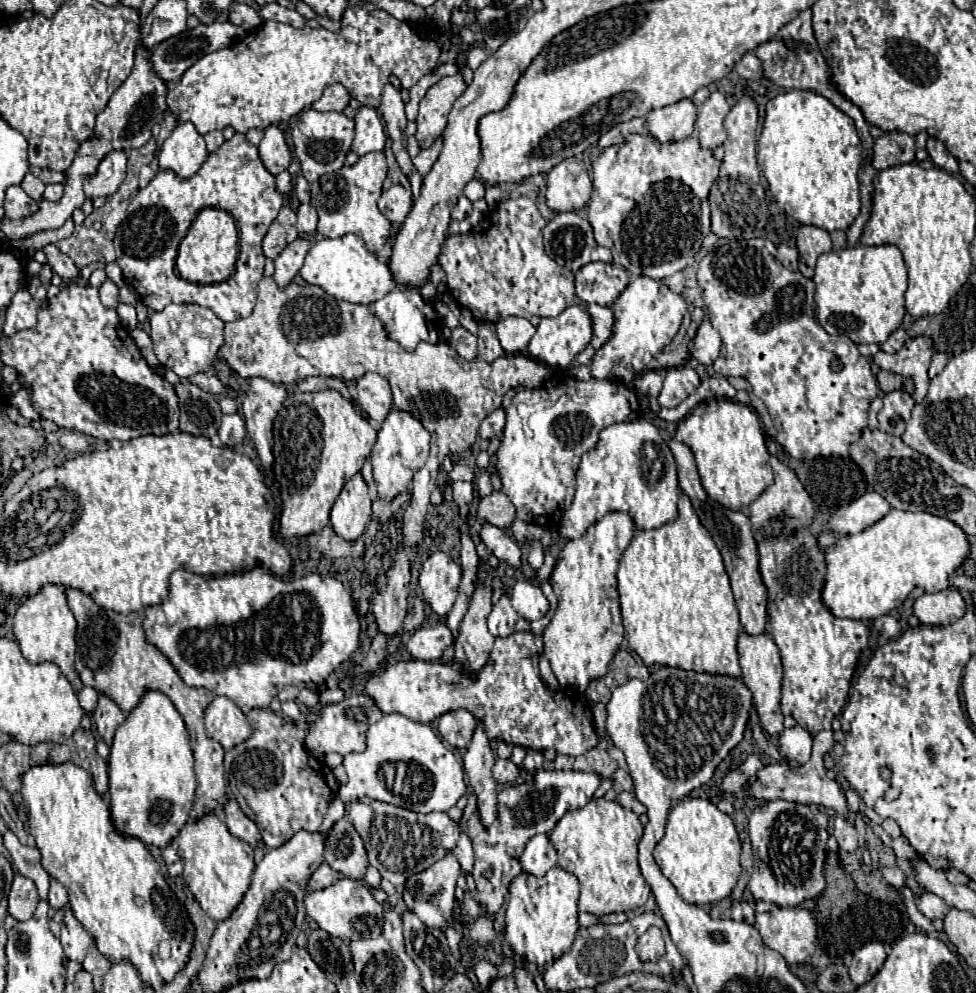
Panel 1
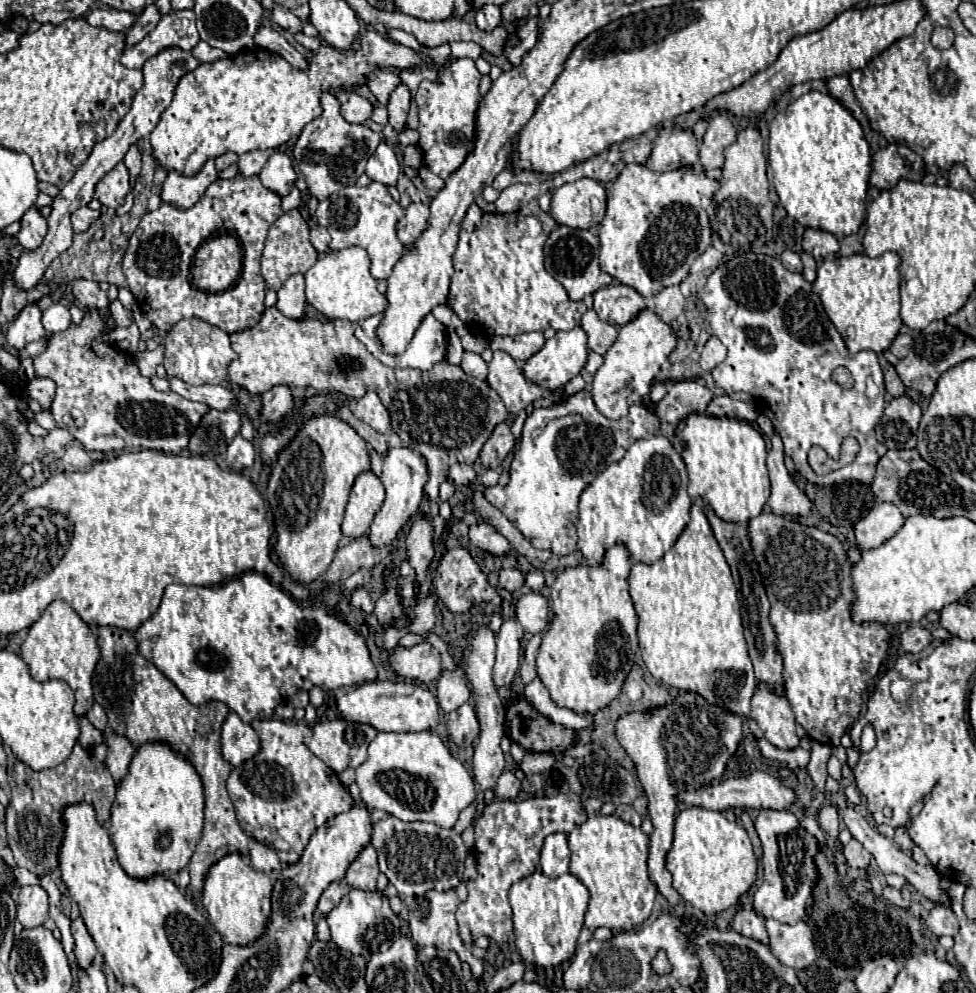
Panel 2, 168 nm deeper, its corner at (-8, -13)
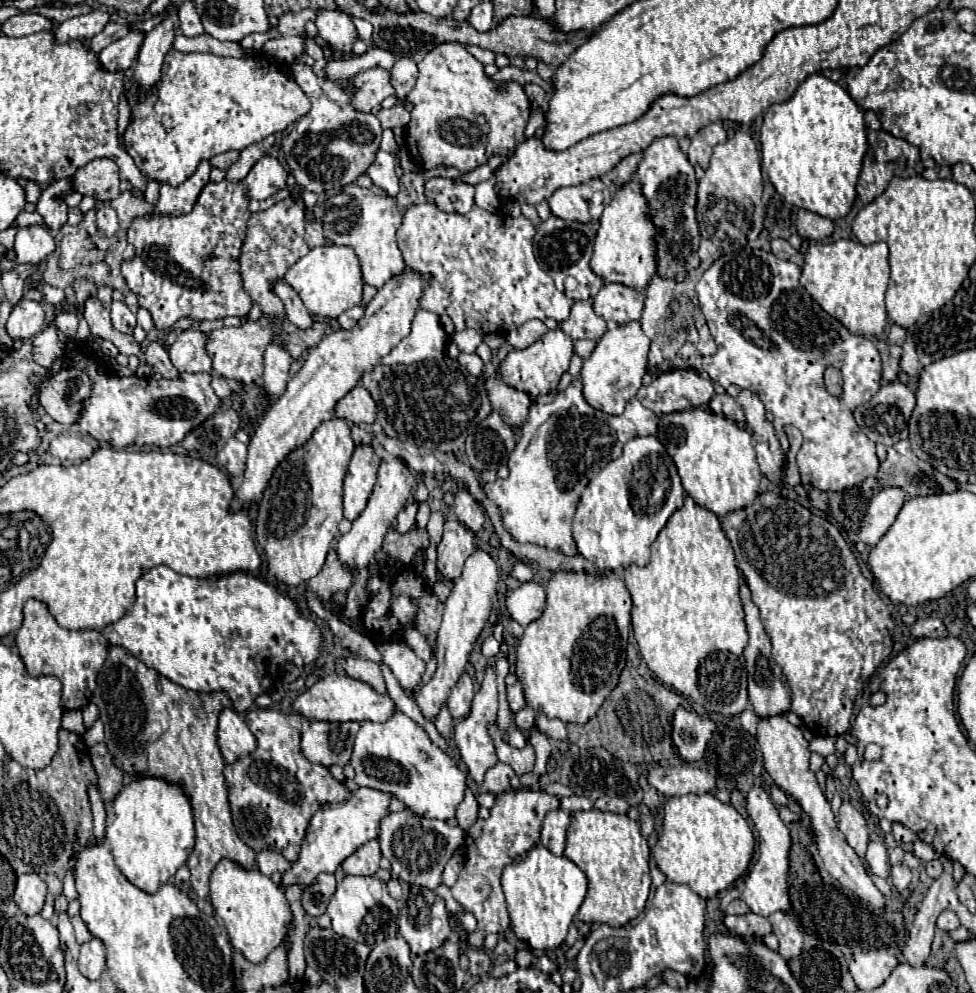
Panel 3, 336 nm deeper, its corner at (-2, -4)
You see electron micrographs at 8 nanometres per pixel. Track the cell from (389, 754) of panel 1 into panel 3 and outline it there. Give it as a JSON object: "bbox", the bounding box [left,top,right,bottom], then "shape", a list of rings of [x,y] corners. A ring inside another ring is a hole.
{"bbox":[350,710,464,820],"shape":[[[394,710],[382,724],[360,724],[350,764],[356,770],[354,780],[358,786],[390,792],[422,818],[450,820],[454,818],[458,804],[464,800],[464,772],[460,772],[456,762],[428,738],[424,728],[420,728],[400,710]]]}

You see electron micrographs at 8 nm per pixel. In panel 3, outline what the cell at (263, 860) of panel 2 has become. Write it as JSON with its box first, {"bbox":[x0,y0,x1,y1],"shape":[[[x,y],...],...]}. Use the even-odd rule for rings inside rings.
{"bbox":[256,850,292,876],"shape":[[[262,850],[258,856],[256,856],[256,860],[258,860],[258,868],[260,868],[260,872],[262,874],[266,874],[266,876],[270,876],[272,872],[286,872],[292,864],[284,858],[284,856],[280,856],[278,852],[274,852],[274,850]]]}

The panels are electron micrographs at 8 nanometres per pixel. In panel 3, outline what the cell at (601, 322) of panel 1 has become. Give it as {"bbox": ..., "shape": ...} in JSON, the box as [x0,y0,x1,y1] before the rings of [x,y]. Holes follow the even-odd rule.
{"bbox":[560,300,606,340],"shape":[[[578,300],[570,310],[568,320],[560,324],[560,330],[564,330],[572,340],[598,340],[606,332],[606,322],[596,316],[590,300]]]}

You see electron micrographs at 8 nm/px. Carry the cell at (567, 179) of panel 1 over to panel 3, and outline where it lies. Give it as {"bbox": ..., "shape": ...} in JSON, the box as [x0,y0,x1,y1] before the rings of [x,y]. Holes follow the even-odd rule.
{"bbox":[547,179,611,224],"shape":[[[601,179],[577,186],[558,188],[547,200],[554,216],[562,220],[576,220],[582,224],[596,222],[611,199],[610,191]]]}

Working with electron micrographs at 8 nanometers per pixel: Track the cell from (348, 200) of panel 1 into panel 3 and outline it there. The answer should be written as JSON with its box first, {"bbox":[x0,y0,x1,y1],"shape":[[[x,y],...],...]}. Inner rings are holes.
{"bbox":[314,184,406,288],"shape":[[[348,184],[336,196],[334,196],[334,190],[322,192],[314,208],[314,218],[322,222],[324,236],[328,240],[340,246],[354,248],[360,260],[362,278],[366,284],[374,288],[382,288],[388,280],[392,280],[394,276],[406,270],[402,252],[398,250],[398,244],[396,244],[396,230],[402,224],[402,214],[398,212],[394,198],[376,196],[368,188]]]}

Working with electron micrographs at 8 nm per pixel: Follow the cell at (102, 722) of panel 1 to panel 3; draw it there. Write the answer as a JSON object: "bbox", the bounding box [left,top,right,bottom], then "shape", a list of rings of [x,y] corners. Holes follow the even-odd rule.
{"bbox":[90,744,122,802],"shape":[[[96,744],[90,748],[90,758],[92,758],[92,764],[94,764],[94,770],[98,774],[98,786],[100,786],[100,792],[102,792],[102,798],[104,802],[112,802],[118,792],[122,790],[122,770],[118,770],[106,750],[106,744]]]}

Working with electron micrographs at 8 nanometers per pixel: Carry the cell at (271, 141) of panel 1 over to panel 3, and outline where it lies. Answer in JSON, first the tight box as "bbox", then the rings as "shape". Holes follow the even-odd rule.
{"bbox":[242,156,288,202],"shape":[[[264,156],[252,166],[242,184],[246,186],[246,196],[260,202],[282,190],[286,186],[286,176],[288,172],[276,158]]]}

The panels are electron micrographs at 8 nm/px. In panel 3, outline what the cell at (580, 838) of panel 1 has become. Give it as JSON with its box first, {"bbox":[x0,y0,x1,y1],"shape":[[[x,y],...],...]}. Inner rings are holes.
{"bbox":[564,812,650,928],"shape":[[[574,812],[564,856],[572,860],[588,878],[588,894],[576,914],[580,922],[620,928],[644,910],[650,892],[650,848],[646,838],[640,834],[638,822],[630,820],[626,814],[614,812]]]}

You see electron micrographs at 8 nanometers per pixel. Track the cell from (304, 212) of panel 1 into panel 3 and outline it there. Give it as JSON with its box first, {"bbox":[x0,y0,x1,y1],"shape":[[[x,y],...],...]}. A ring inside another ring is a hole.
{"bbox":[304,222,326,248],"shape":[[[310,222],[310,224],[306,226],[306,236],[304,236],[304,240],[306,240],[306,244],[308,244],[310,248],[324,246],[324,244],[326,244],[326,238],[324,238],[324,234],[322,234],[322,226],[320,226],[318,222]]]}

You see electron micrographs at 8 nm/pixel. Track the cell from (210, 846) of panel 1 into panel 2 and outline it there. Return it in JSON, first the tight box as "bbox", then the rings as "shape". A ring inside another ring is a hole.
{"bbox":[202,853,270,945],"shape":[[[228,853],[208,869],[204,879],[202,903],[210,915],[210,923],[226,943],[248,945],[256,941],[264,931],[270,913],[270,895],[270,877],[250,867],[240,853]]]}

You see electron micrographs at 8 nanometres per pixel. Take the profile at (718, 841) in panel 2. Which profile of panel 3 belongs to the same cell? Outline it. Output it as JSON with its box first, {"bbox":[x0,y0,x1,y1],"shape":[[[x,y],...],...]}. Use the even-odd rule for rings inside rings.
{"bbox":[654,792,752,898],"shape":[[[712,792],[686,794],[666,800],[654,858],[668,880],[688,884],[698,896],[712,898],[720,890],[732,886],[734,880],[746,872],[752,852],[752,830],[732,804],[720,802]]]}

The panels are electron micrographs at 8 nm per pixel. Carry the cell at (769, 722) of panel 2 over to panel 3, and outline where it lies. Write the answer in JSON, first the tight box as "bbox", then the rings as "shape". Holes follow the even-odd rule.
{"bbox":[758,714,886,910],"shape":[[[784,714],[770,716],[770,718],[760,718],[760,722],[758,722],[758,744],[760,744],[762,754],[764,754],[766,772],[772,776],[772,780],[778,784],[778,788],[782,788],[790,798],[794,798],[800,804],[800,808],[810,816],[812,830],[814,830],[814,836],[816,836],[816,844],[818,844],[818,854],[820,854],[828,874],[832,878],[836,878],[842,884],[842,888],[856,894],[868,906],[884,910],[886,908],[886,896],[874,886],[874,882],[870,880],[870,876],[868,876],[866,868],[862,866],[858,854],[846,842],[844,834],[840,832],[840,828],[836,824],[830,802],[826,800],[822,788],[818,786],[818,780],[816,780],[814,772],[810,770],[810,750],[808,750],[810,742],[802,736],[802,730],[792,726],[786,720]]]}

